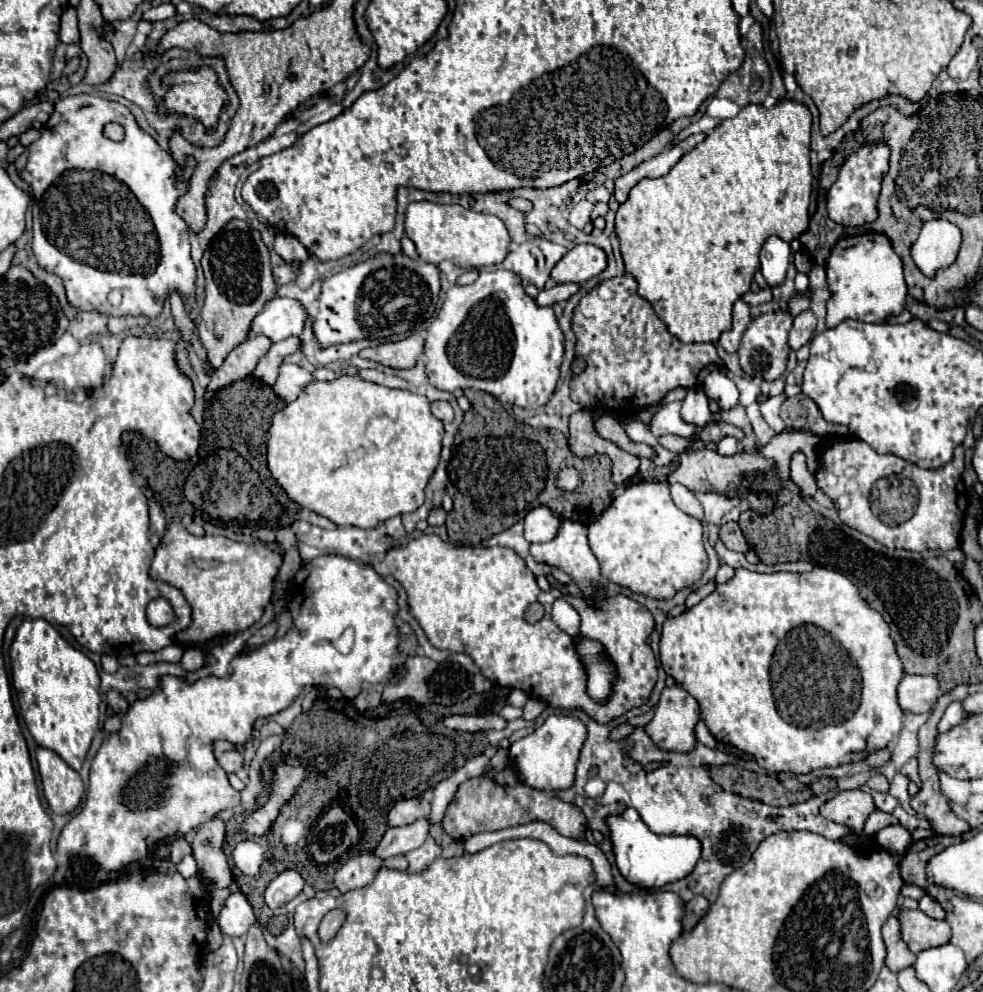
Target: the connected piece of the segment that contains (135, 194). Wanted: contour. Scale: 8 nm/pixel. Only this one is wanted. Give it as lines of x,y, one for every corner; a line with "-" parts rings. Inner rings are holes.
82,93
82,95
74,95
74,97
66,97
66,99
60,99
54,103
54,113
52,117
48,119
48,123
42,127
42,135
38,141
34,141
30,147
28,147
28,163
26,167
20,171
20,177
22,181
26,181
32,189
32,215
34,215
34,239
32,239
32,251
38,259
38,265
42,265
42,269
50,271
50,273
56,273
62,281
64,281
64,287
66,287
66,295
68,295
68,301
70,305
74,305
76,309
82,309
82,311
98,311
102,315
148,315
148,317
156,317
160,311
162,311
162,301
168,297
168,293
172,289
180,291
180,295
186,295
186,297
194,297
194,281
196,281
196,267
192,263
192,257
190,257
190,239
188,239
188,229
186,229
186,223
174,213
174,205
178,201
178,197
186,191
186,179
190,177
192,169
194,169
194,159
188,157
188,163
186,163
186,169
180,169
172,155
164,149
160,149
160,145
148,135
144,133
136,121
134,121
134,115
120,103
114,103
114,101
106,101
106,99
100,99
100,97
94,97
90,93
-
108,121
118,121
124,131
126,131
126,137
122,143
114,143
110,139
106,139
102,135
102,129

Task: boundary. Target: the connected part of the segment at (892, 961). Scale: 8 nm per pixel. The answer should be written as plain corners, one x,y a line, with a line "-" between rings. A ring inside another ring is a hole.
890,917
882,927
882,937
886,945
886,967
892,973
898,973
910,965
914,965
916,955
908,949
908,945
900,937
900,923
896,917

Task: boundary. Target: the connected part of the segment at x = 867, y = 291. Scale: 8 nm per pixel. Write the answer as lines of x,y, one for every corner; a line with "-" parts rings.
868,231
838,239
826,259
826,279
830,289
826,327
834,327
844,319
886,323
888,317
900,315
906,309
908,287
902,273
902,259
894,253
890,239
882,233

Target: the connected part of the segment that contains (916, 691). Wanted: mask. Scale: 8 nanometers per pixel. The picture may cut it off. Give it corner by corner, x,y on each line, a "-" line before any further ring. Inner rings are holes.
904,675
898,685
898,703
904,711
932,711
940,697
940,681
936,675

